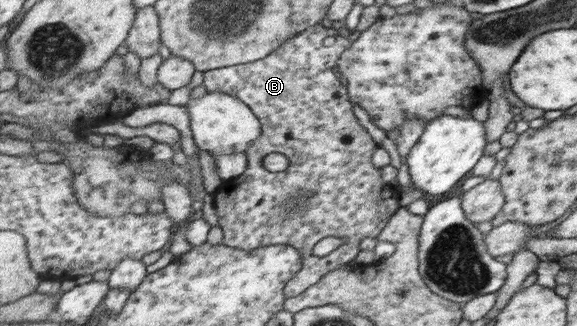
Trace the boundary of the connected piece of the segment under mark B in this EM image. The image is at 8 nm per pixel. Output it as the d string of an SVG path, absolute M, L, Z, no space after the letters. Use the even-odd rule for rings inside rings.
M318 24L286 40L282 47L264 59L204 73L208 92L226 92L249 104L263 127L262 135L246 151L249 169L241 178L223 181L213 193L219 225L224 228L226 235L223 244L244 250L286 244L301 251L303 268L285 287L287 299L304 294L331 271L354 261L360 253L359 244L362 240L367 237L378 239L401 208L400 195L392 186L388 185L388 191L384 191L386 183L382 183L382 168L376 168L372 163L378 146L372 140L372 135L358 123L352 111L353 102L348 99L349 87L340 81L334 71L334 65L351 45L353 42L346 39L344 31ZM330 235L342 237L345 242L326 256L312 255L314 245Z

